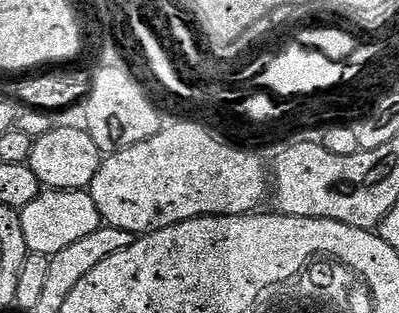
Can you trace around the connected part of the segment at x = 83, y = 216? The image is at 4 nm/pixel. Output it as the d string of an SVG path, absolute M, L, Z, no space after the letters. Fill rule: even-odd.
M53 188L40 191L29 206L18 213L21 222L21 234L27 243L28 253L36 252L42 256L56 256L69 246L74 246L80 238L93 234L102 224L103 219L97 210L97 202L93 202L90 191L61 190Z

